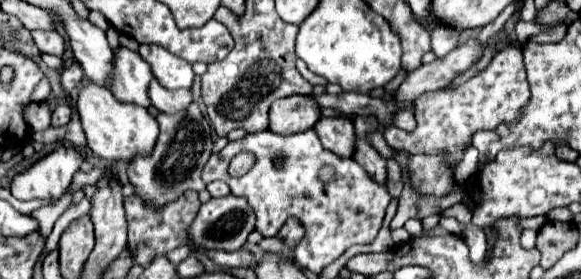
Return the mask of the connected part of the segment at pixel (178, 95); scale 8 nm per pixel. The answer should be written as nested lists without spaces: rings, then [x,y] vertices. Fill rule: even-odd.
[[[156,79],[152,81],[152,87],[148,89],[148,95],[150,95],[150,101],[152,105],[160,111],[160,113],[178,113],[178,111],[184,111],[190,107],[192,103],[192,93],[188,89],[176,89],[176,91],[170,91],[166,87],[162,87]]]

